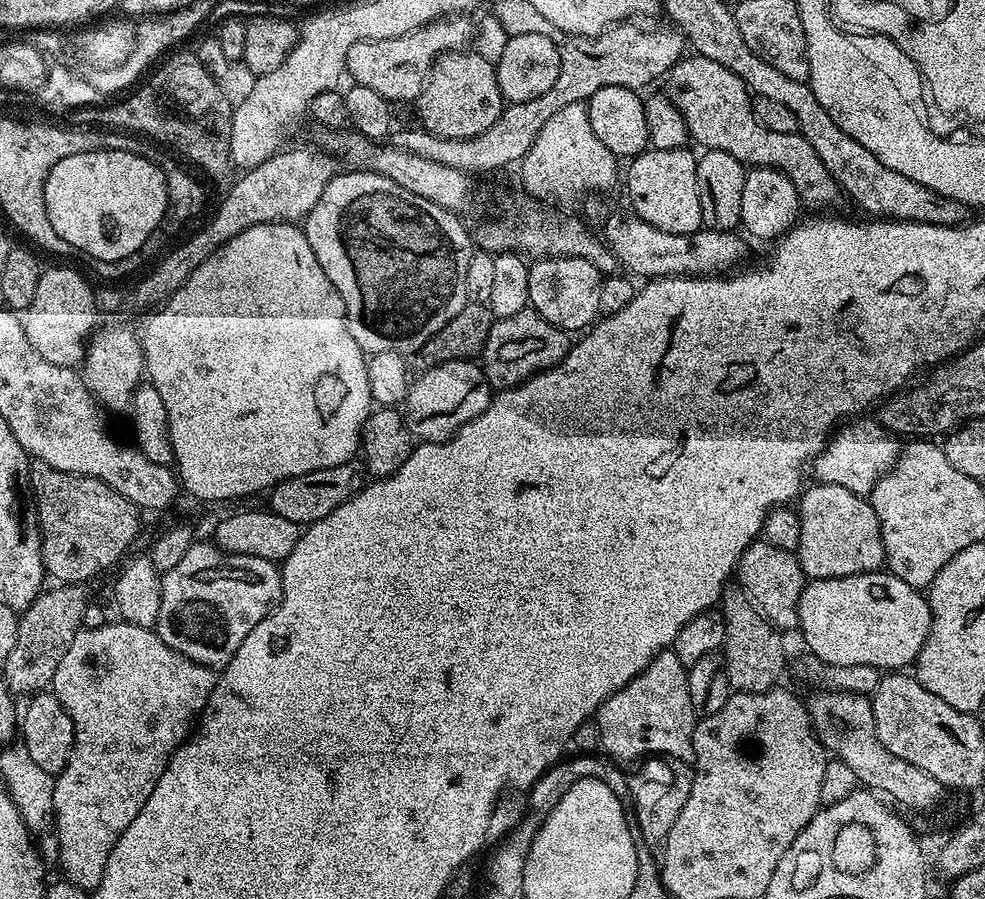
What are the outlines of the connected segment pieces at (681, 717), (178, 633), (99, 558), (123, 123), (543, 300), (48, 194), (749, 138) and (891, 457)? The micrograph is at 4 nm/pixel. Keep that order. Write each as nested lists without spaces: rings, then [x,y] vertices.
[[[671,650],[659,652],[629,684],[619,688],[613,696],[607,696],[594,713],[594,723],[600,731],[600,748],[608,751],[609,757],[617,756],[612,757],[617,761],[632,760],[635,756],[640,756],[639,758],[666,756],[674,760],[691,761],[694,757],[692,735],[696,729],[697,719],[694,706],[690,702],[688,669],[678,658],[678,654]]]
[[[193,542],[182,562],[163,573],[161,608],[154,631],[178,654],[213,670],[222,670],[238,654],[246,634],[279,604],[282,572],[273,561],[223,552],[215,543]]]
[[[39,462],[30,468],[30,492],[31,488],[40,511],[38,527],[44,564],[60,564],[53,581],[88,582],[91,576],[125,559],[124,551],[140,532],[141,513],[118,490],[93,476],[60,472]]]
[[[195,55],[172,56],[137,92],[129,91],[124,96],[129,95],[125,100],[120,98],[112,102],[117,104],[112,104],[105,110],[104,120],[108,123],[105,125],[109,129],[123,130],[128,134],[143,134],[147,139],[161,146],[167,146],[173,153],[181,152],[189,160],[187,161],[189,165],[197,164],[220,187],[220,190],[227,190],[232,187],[232,181],[238,176],[230,154],[230,130],[234,104],[233,101],[228,101],[228,96],[220,89],[220,84],[221,81],[211,76]]]
[[[577,256],[536,258],[531,261],[528,273],[530,274],[528,303],[531,311],[546,318],[546,322],[569,334],[583,333],[589,326],[597,323],[600,316],[598,294],[602,294],[602,273],[599,268],[586,262],[586,258]]]
[[[100,148],[96,152],[70,154],[50,170],[44,187],[46,214],[57,237],[72,248],[96,260],[121,260],[140,251],[140,247],[163,225],[168,211],[168,182],[165,169],[137,152]]]
[[[688,54],[672,65],[672,71],[668,73],[666,83],[668,83],[668,88],[666,88],[668,99],[682,114],[691,139],[697,140],[701,144],[699,146],[701,149],[713,148],[722,150],[726,154],[734,154],[734,158],[738,158],[746,166],[776,168],[782,174],[786,174],[786,178],[790,178],[790,182],[794,182],[794,190],[800,195],[801,201],[805,205],[813,204],[816,207],[813,209],[827,209],[824,208],[827,204],[832,204],[836,199],[841,198],[841,188],[834,182],[834,178],[828,173],[826,166],[822,166],[822,158],[818,158],[814,146],[810,146],[810,142],[806,142],[806,138],[799,132],[778,134],[778,130],[767,128],[752,109],[753,93],[744,85],[742,78],[738,78],[738,74],[726,70],[726,66],[718,66],[718,62],[710,62],[710,58],[705,56]]]
[[[852,418],[841,423],[828,437],[824,449],[814,457],[810,472],[821,484],[843,486],[854,494],[867,497],[873,486],[892,469],[902,447],[901,441],[875,419]]]

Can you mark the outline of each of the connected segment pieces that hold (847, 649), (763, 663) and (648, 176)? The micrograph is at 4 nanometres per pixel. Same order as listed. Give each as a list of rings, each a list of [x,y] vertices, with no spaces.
[[[877,570],[875,572],[863,572],[862,574],[850,574],[842,578],[826,578],[825,580],[809,579],[804,585],[800,601],[798,602],[798,632],[804,635],[804,644],[813,652],[815,659],[822,664],[833,664],[834,666],[874,666],[881,670],[904,670],[915,661],[916,656],[922,650],[922,646],[928,637],[928,631],[932,625],[932,611],[928,605],[925,593],[918,588],[906,586],[902,578],[893,576],[887,570]]]
[[[736,586],[732,587],[729,587],[722,596],[722,655],[728,685],[738,692],[765,692],[777,687],[779,680],[776,679],[784,672],[784,640],[780,637],[783,635],[760,613],[760,609],[752,603],[747,592]]]
[[[687,147],[668,150],[652,148],[640,153],[631,161],[628,168],[628,200],[632,203],[631,211],[640,219],[666,230],[670,234],[699,232],[702,227],[702,206],[698,202],[698,182],[696,181],[697,157],[688,153]]]

